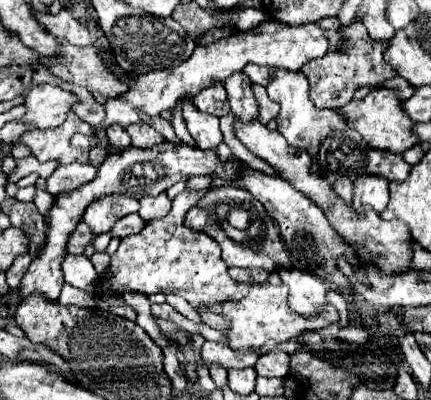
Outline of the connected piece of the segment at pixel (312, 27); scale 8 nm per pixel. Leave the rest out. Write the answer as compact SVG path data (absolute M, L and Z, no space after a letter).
M264 21L252 31L242 31L238 35L230 35L226 39L214 41L206 47L196 47L192 57L184 63L180 63L174 69L162 69L162 71L150 71L146 75L136 77L136 85L130 87L128 97L116 97L114 101L106 101L106 121L104 127L112 123L130 125L138 121L138 111L144 111L148 115L160 115L166 109L172 109L176 101L188 93L190 97L196 95L200 89L212 85L214 81L224 83L226 77L230 77L236 71L242 71L248 63L266 65L266 67L282 67L288 71L300 71L302 65L308 61L322 57L328 49L328 41L324 37L324 29L316 23L306 25L284 25L280 21Z

